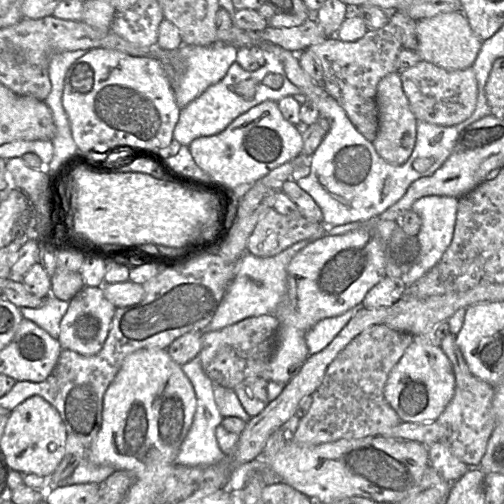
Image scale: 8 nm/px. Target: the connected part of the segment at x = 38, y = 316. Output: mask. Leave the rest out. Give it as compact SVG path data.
M49 294L43 299L43 304L38 308L20 307L23 318L28 319L44 329L53 338L58 339L60 322L67 309L69 301L62 301Z

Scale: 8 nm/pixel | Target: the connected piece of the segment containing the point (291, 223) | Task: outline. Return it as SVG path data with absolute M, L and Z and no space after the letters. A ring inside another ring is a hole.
M268 209L247 241L247 252L259 258L275 256L315 234L322 224L303 217L281 215Z

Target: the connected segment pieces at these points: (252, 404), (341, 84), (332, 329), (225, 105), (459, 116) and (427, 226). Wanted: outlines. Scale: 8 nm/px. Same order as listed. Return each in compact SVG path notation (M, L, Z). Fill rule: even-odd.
M251 376L232 389L251 418L258 415L269 403L267 396L268 382L267 378Z
M387 23L379 29L368 29L363 37L354 42L345 42L335 36L306 49L321 63L325 91L343 108L357 131L370 142L374 141L378 132L377 85L384 76L397 71L397 57L402 48L399 31Z
M362 304L347 310L341 315L322 319L311 327L305 334L309 355L323 350L345 327L360 307L362 307Z
M265 40L258 47L263 52L265 64L256 71L249 72L234 62L220 82L207 88L199 97L181 108L173 132L174 140L188 147L196 138L221 133L238 116L264 101L279 102L287 96L304 95L303 91L288 79L281 61L273 51L275 45ZM269 73L279 74L282 77L282 86L279 89L272 89L263 83L263 79Z
M427 61L400 72L403 91L417 121L439 126L453 126L468 119L476 108L478 85L474 70L449 71Z
M438 195L424 196L413 202L411 210L421 219L421 228L416 235L420 245L420 256L418 262L401 277L406 286L410 286L425 275L438 263L449 247L453 238L458 202L459 198Z

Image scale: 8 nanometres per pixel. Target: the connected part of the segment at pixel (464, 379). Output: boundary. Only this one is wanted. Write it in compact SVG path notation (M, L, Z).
M448 333L441 341L440 347L450 360L455 377L454 395L437 419L441 428L440 442L470 469L479 469L478 466L496 425L492 407L494 388L471 373L456 343L455 335Z

